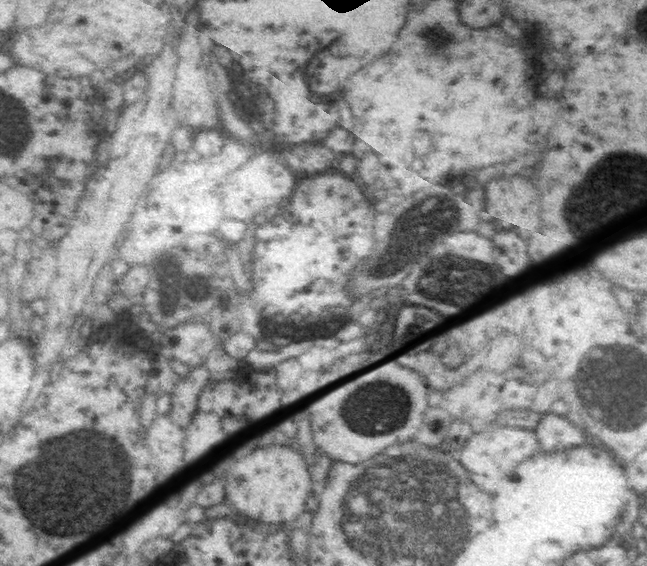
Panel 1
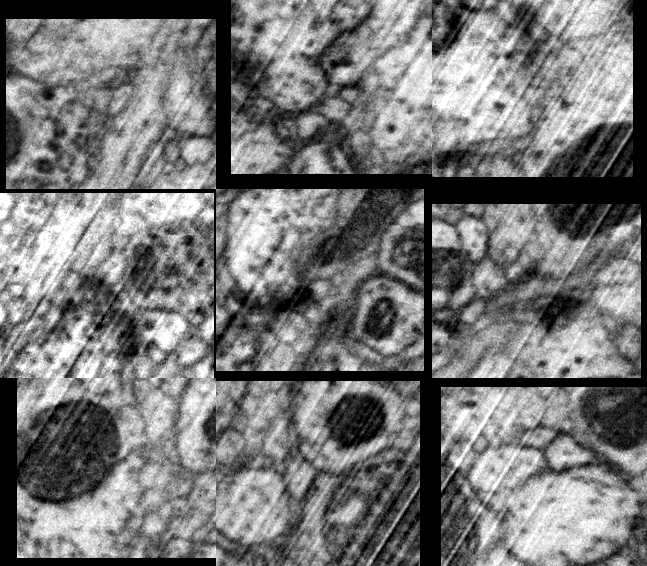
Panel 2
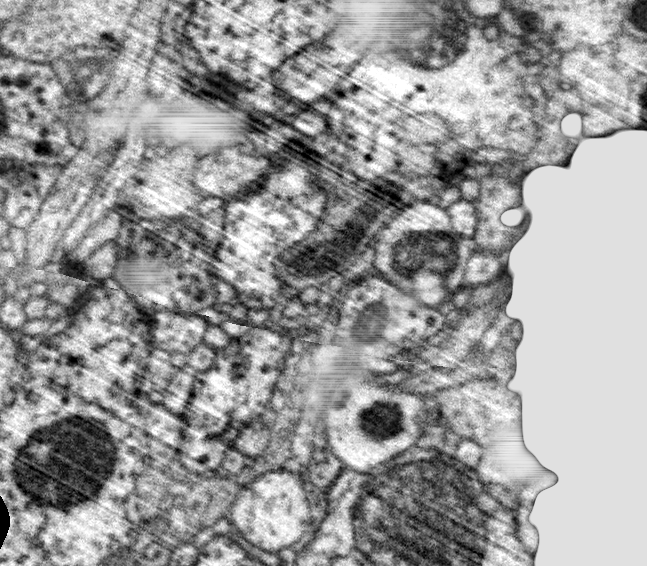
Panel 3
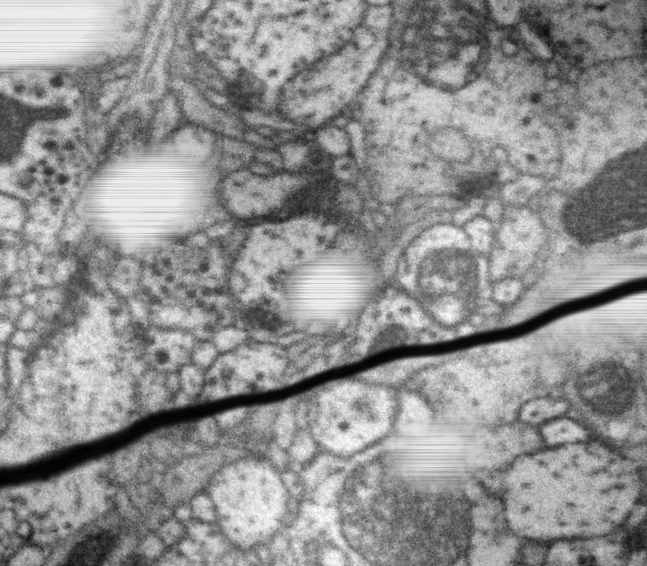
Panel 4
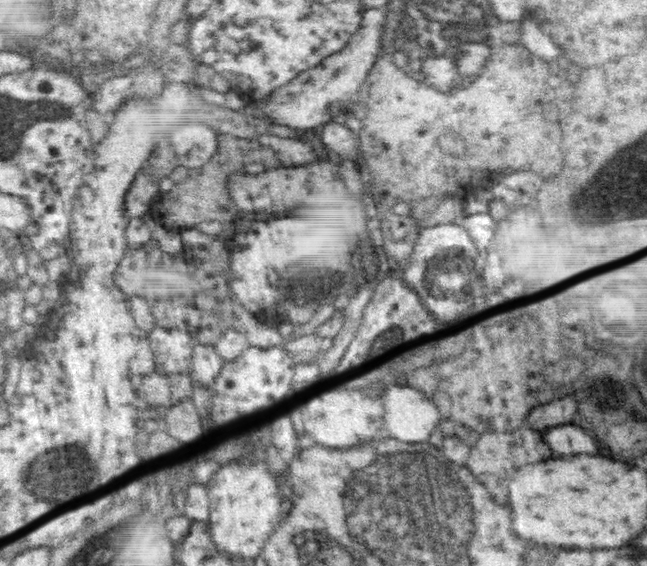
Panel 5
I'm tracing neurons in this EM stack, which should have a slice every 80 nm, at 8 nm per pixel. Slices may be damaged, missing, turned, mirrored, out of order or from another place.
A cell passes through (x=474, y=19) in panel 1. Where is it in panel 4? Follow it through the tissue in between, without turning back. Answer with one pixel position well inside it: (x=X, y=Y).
(x=505, y=9)

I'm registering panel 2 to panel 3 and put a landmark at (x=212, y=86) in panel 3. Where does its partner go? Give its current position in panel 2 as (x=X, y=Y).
(x=242, y=73)

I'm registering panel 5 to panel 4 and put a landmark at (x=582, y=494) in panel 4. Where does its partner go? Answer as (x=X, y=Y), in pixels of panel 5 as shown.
(x=585, y=505)

